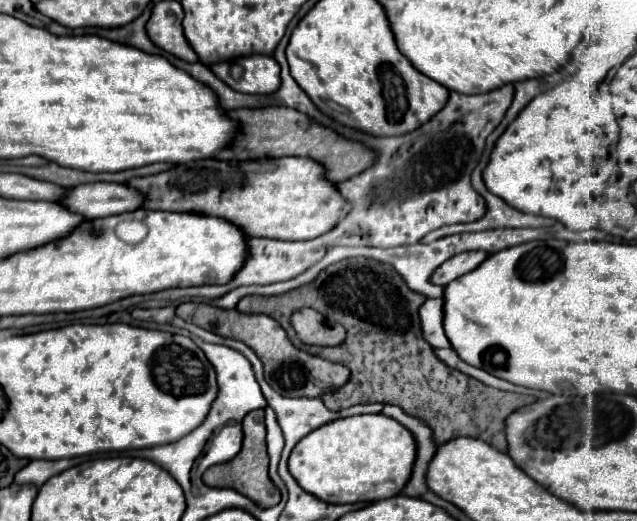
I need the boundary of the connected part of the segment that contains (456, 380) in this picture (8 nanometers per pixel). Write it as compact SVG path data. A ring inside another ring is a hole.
M350 258L350 260L342 260L338 264L328 266L324 272L320 272L320 276L312 284L306 284L304 288L296 288L284 296L266 296L266 298L264 296L246 296L244 300L240 300L236 310L244 312L244 314L272 316L286 330L290 342L296 348L302 348L302 350L306 350L314 356L320 356L324 360L330 360L330 362L340 362L350 368L352 376L350 376L348 384L344 384L336 394L322 396L324 404L330 410L344 410L354 404L370 404L370 402L396 404L396 406L404 408L408 414L424 418L432 426L434 440L438 444L446 444L448 440L454 440L460 436L470 436L470 438L480 438L480 440L488 442L492 448L496 448L500 452L506 452L508 450L506 432L504 432L506 418L514 410L522 408L522 404L526 404L524 398L528 398L528 396L490 388L490 386L478 382L476 378L470 378L470 376L446 366L442 360L438 360L432 346L422 336L418 308L424 304L424 300L426 300L426 296L410 290L406 286L404 278L390 264L382 264L382 262L376 262L370 258ZM306 306L318 310L320 314L338 316L338 322L346 328L346 340L332 348L306 346L306 344L298 342L294 330L290 328L290 314L300 308L306 308Z

